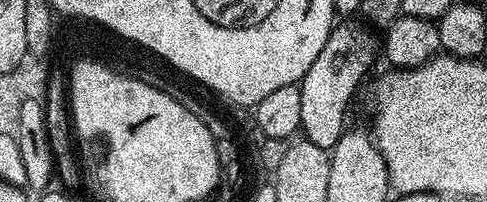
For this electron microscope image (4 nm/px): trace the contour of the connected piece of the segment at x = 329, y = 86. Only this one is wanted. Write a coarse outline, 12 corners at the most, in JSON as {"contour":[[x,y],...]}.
{"contour":[[366,23],[332,27],[299,83],[304,139],[327,151],[381,50]]}

